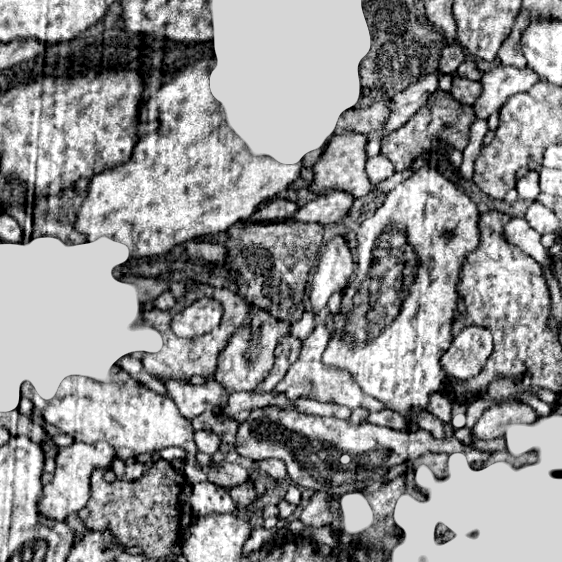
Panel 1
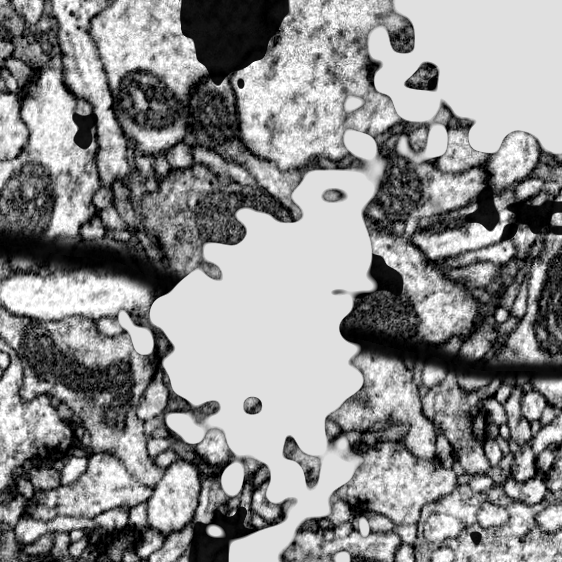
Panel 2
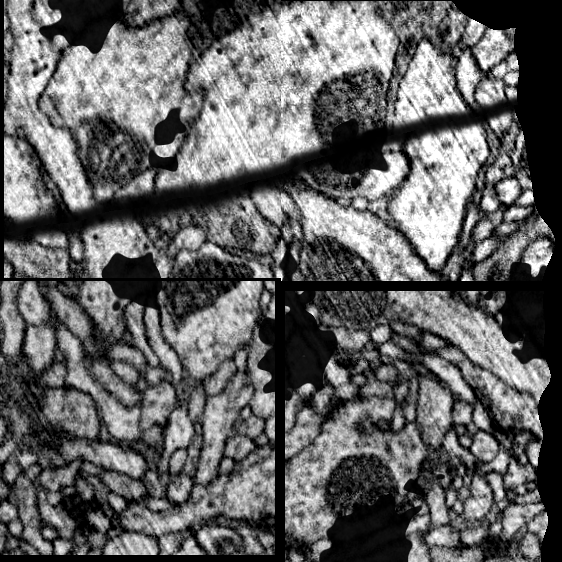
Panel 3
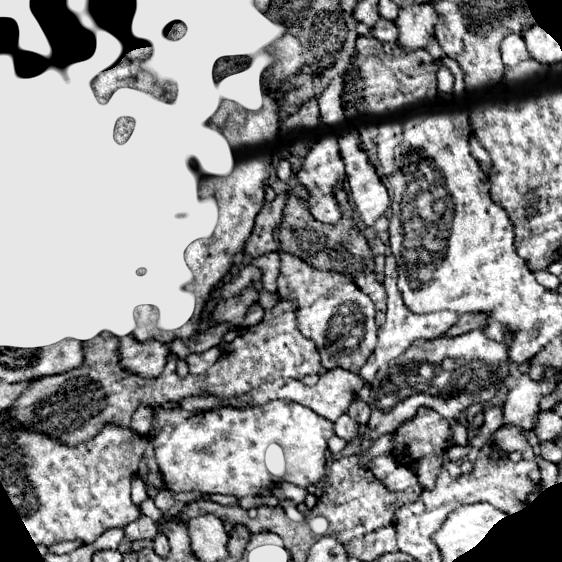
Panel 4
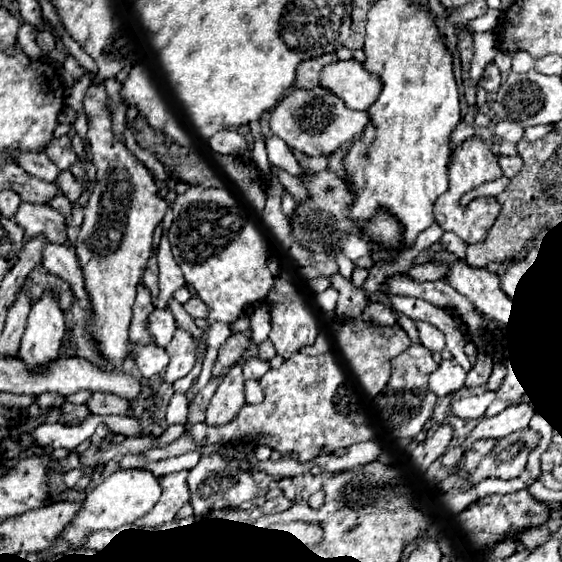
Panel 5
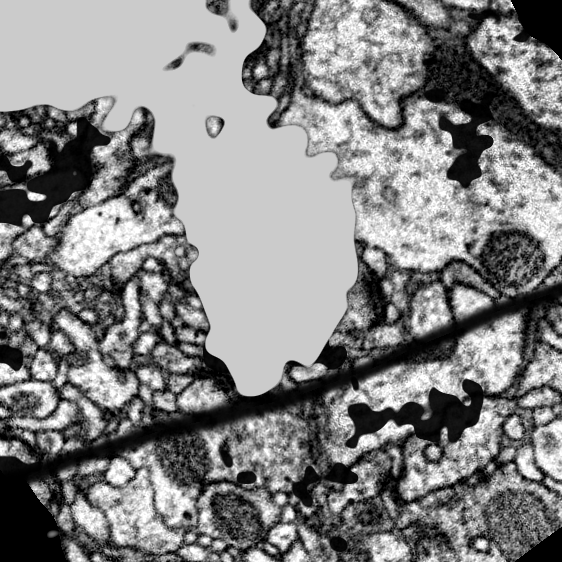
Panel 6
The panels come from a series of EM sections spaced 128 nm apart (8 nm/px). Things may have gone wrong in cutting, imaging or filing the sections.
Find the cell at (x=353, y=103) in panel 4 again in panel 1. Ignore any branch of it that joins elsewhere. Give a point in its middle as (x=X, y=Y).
(x=442, y=119)

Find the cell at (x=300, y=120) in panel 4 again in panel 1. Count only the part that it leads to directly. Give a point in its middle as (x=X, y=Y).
(x=365, y=121)

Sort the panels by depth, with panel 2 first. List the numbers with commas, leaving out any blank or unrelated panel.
2, 3, 5, 6, 1, 4

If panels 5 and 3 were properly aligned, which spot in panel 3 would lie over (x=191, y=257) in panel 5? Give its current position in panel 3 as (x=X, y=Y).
(x=172, y=315)

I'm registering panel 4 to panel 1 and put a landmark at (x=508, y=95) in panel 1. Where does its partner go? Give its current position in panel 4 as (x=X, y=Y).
(x=440, y=11)

